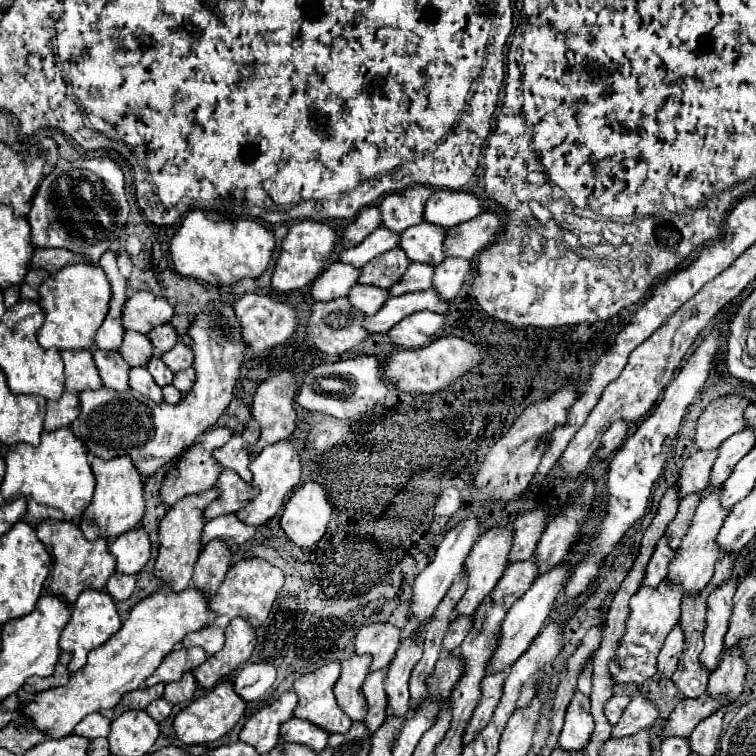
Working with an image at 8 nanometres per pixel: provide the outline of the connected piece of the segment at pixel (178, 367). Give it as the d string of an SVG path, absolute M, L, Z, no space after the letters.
M175 344L171 350L167 350L167 352L161 354L161 360L173 372L181 372L181 370L185 370L185 368L189 368L193 364L193 352L185 344Z

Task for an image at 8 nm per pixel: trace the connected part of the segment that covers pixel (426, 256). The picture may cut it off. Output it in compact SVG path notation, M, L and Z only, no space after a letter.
M415 224L399 234L399 248L411 262L437 266L443 260L445 230L433 224Z

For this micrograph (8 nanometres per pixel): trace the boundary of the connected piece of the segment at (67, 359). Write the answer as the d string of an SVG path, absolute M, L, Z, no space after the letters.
M63 350L61 358L65 362L65 386L71 392L99 390L103 386L89 350Z

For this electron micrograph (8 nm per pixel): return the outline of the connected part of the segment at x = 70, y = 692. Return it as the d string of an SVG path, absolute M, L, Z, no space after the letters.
M163 586L161 592L155 592L133 606L121 630L103 646L91 650L87 664L71 674L65 686L45 690L23 706L23 716L29 718L37 730L43 730L47 738L69 736L87 714L115 708L123 694L143 686L175 644L179 644L187 634L207 626L213 618L215 614L207 608L207 598L199 590L187 588L177 594L169 586Z

